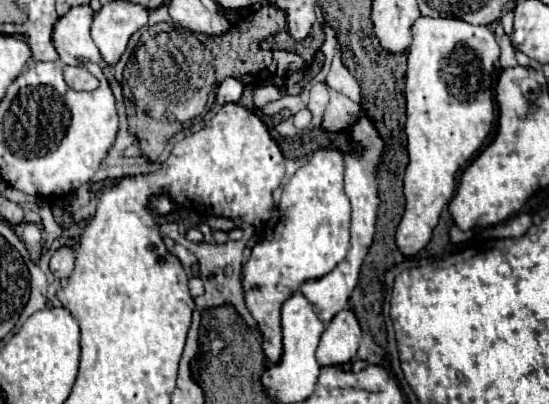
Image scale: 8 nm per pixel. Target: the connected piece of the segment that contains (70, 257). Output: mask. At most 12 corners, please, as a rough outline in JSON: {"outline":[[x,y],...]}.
{"outline":[[71,241],[55,251],[49,269],[65,281],[75,267]]}

